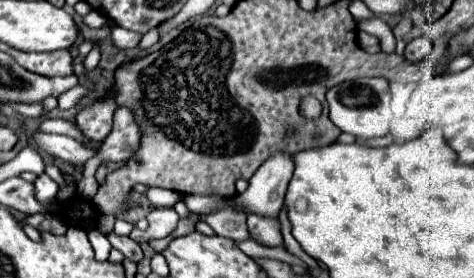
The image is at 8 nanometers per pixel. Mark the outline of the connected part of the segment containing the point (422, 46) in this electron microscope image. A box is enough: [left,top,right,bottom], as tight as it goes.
[404,37,432,61]

